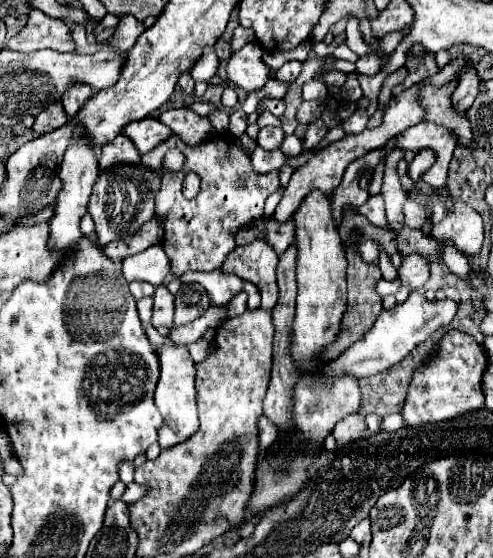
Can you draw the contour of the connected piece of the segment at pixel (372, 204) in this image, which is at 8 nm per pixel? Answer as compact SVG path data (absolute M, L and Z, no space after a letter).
M372 195L364 205L360 205L360 207L348 207L350 211L354 211L354 213L360 213L360 215L364 215L372 225L376 225L376 227L388 227L388 221L386 221L386 217L384 217L384 201L382 201L382 195Z

